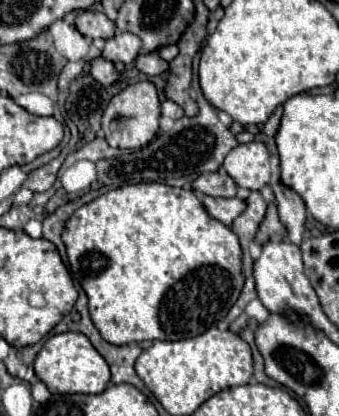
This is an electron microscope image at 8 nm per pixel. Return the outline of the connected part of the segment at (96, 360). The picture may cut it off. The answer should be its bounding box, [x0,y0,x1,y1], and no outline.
[34,332,110,394]

